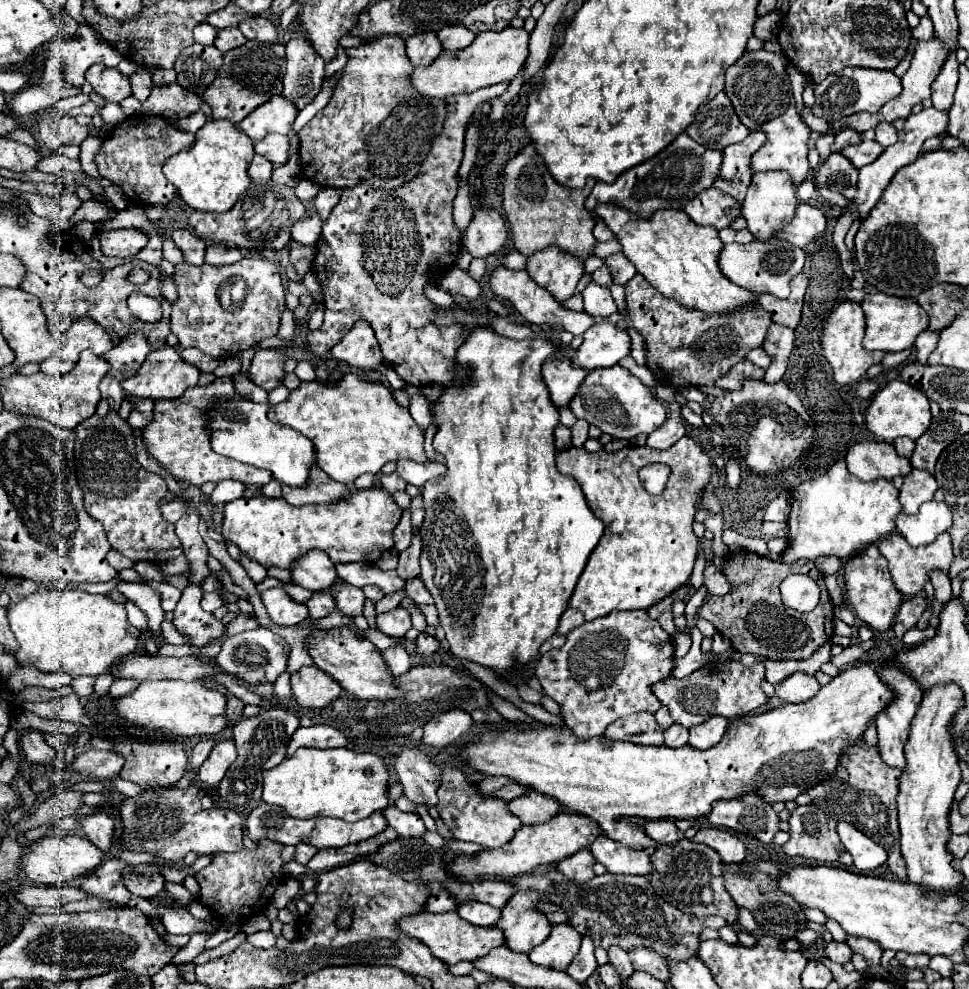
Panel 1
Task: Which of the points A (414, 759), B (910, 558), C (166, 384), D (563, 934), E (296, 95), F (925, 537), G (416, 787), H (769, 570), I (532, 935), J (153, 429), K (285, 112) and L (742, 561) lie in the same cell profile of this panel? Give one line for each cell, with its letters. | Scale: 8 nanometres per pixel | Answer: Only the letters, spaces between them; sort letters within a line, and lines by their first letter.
A G
B
C
D
E
F
H L
I
J
K

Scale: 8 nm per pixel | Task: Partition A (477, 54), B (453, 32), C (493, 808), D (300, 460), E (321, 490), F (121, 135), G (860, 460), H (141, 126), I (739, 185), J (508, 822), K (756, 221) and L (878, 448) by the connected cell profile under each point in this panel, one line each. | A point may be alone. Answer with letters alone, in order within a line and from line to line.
A
B
C J
D
E
F H
G L
I
K

